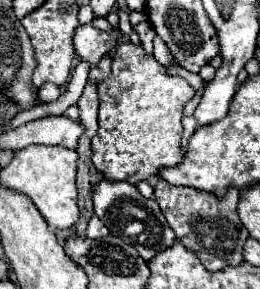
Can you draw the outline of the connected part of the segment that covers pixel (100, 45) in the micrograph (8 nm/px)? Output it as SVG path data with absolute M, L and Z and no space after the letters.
M90 24L78 26L76 34L74 34L74 50L80 60L86 60L94 66L94 64L98 64L98 60L104 54L114 50L118 38L120 38L120 30L100 32L100 30L92 28Z

